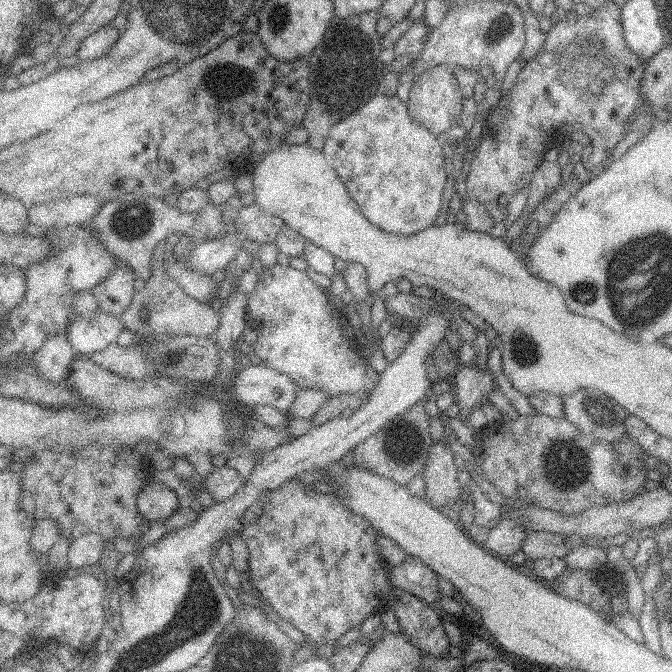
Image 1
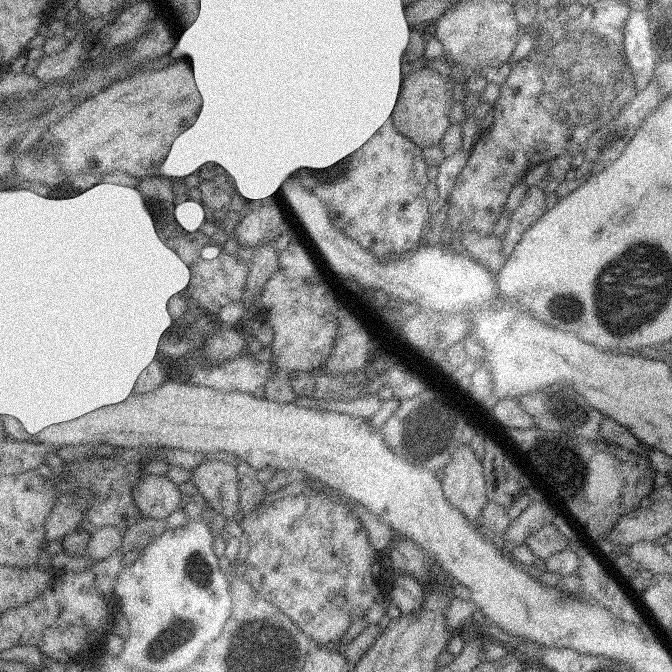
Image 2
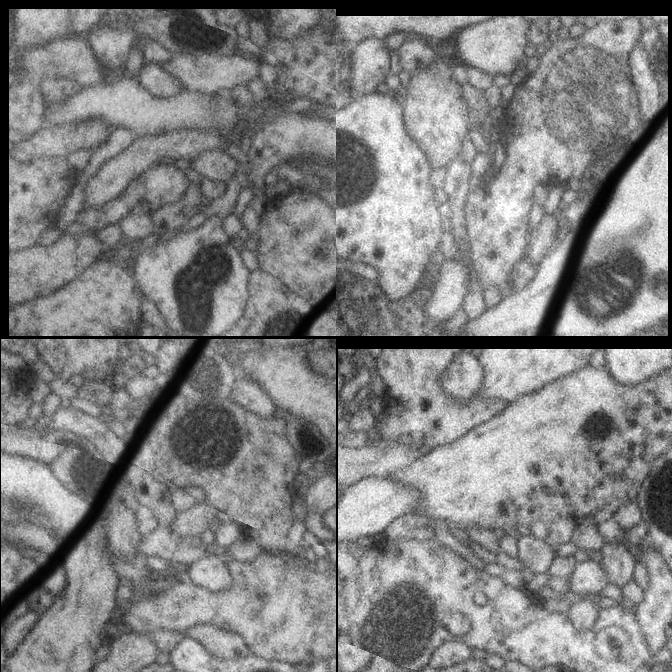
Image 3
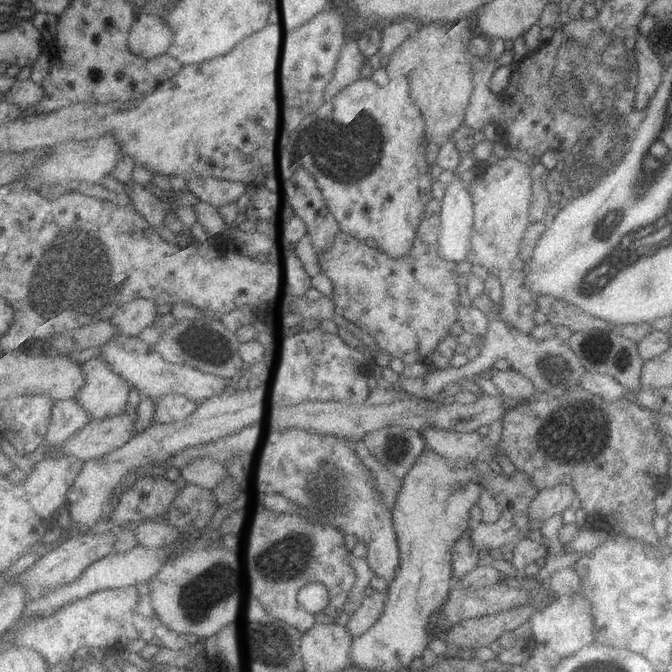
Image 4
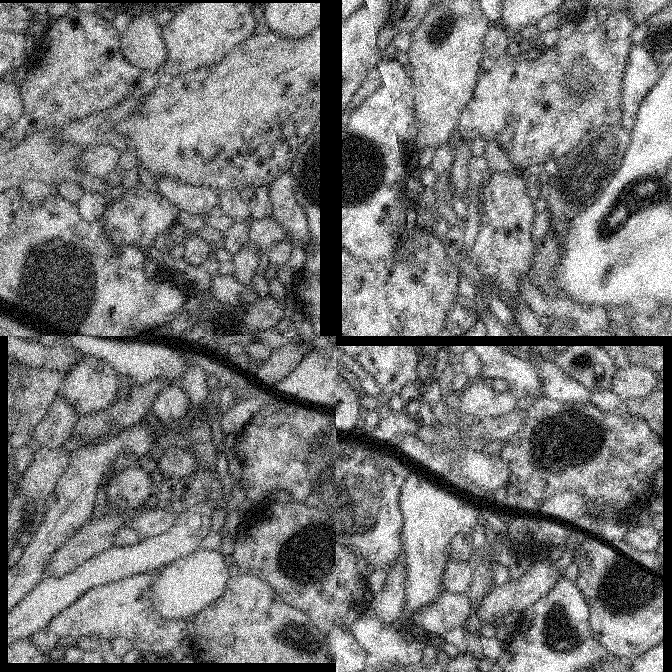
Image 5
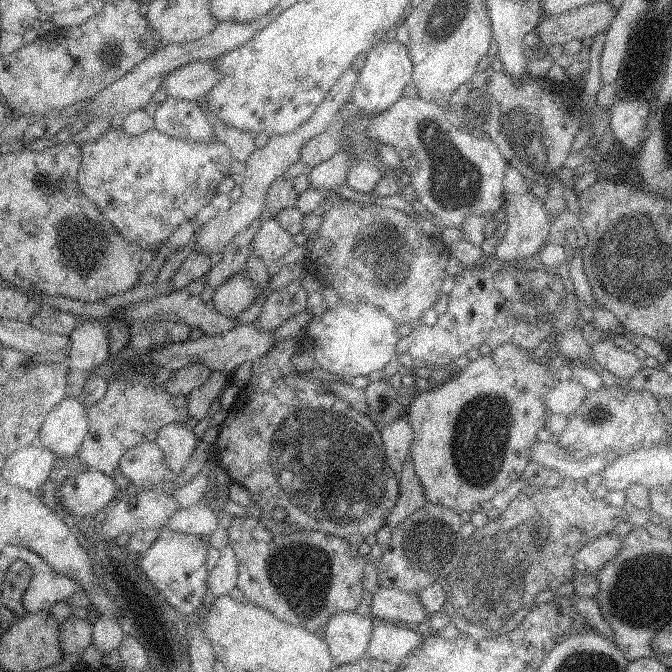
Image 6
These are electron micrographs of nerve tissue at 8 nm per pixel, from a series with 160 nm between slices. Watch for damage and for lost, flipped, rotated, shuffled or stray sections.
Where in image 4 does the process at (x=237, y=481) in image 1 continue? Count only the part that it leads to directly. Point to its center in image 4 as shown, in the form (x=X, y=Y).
(x=207, y=473)

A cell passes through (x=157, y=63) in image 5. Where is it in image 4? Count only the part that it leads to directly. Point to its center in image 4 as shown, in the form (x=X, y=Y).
(x=151, y=36)

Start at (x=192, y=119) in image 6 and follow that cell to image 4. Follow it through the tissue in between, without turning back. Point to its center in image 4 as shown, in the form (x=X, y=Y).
(x=219, y=192)

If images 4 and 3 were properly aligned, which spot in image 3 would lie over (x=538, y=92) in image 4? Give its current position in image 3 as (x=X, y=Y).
(x=535, y=120)

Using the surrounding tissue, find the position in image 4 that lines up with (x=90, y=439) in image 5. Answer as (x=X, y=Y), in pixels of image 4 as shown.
(x=100, y=447)

